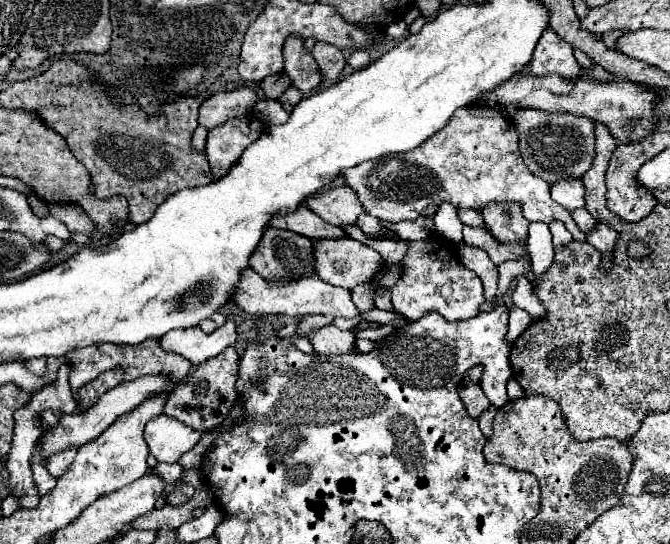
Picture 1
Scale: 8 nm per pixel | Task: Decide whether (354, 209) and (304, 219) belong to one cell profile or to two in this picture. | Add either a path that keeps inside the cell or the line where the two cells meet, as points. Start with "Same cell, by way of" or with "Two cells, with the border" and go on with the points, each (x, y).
Two cells, with the border (305, 203), (322, 220), (344, 227)

